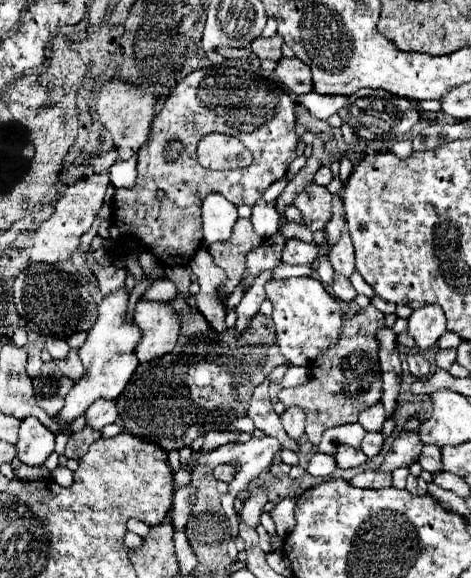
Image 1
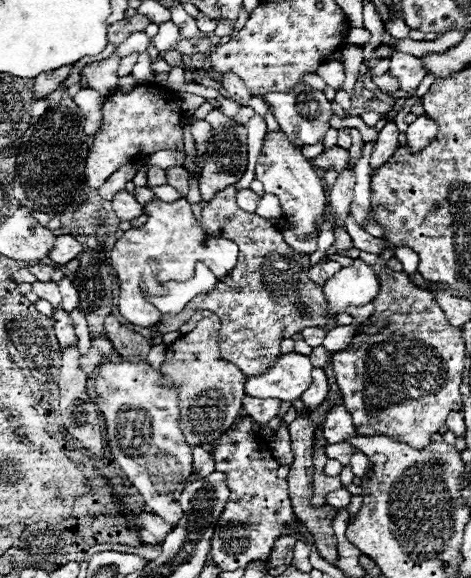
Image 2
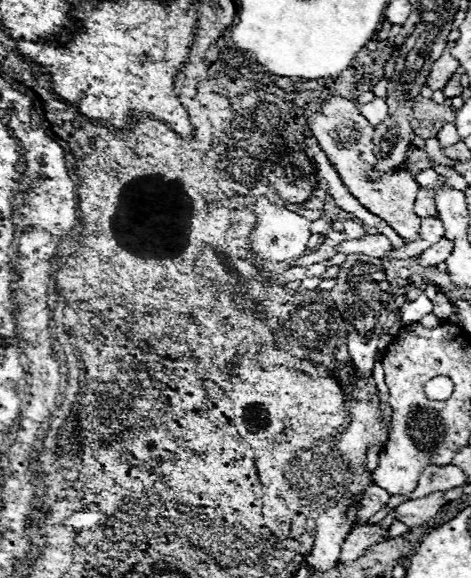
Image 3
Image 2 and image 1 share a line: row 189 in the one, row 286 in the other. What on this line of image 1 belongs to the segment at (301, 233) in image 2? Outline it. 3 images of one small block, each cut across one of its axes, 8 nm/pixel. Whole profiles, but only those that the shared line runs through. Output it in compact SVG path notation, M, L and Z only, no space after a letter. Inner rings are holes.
M288 278L288 280L268 280L266 298L272 302L272 320L276 324L276 338L280 352L294 366L310 366L334 338L342 332L342 308L316 278Z

